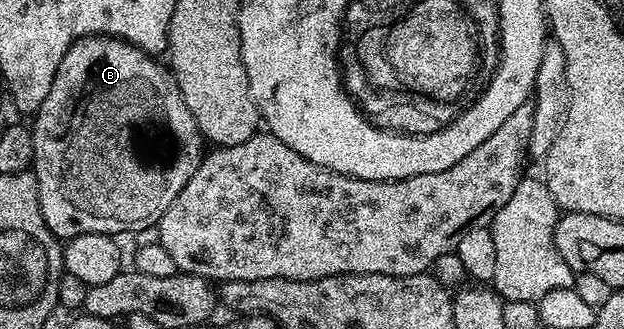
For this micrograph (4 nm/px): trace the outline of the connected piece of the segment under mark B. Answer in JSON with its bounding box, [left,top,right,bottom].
[31,35,202,241]

